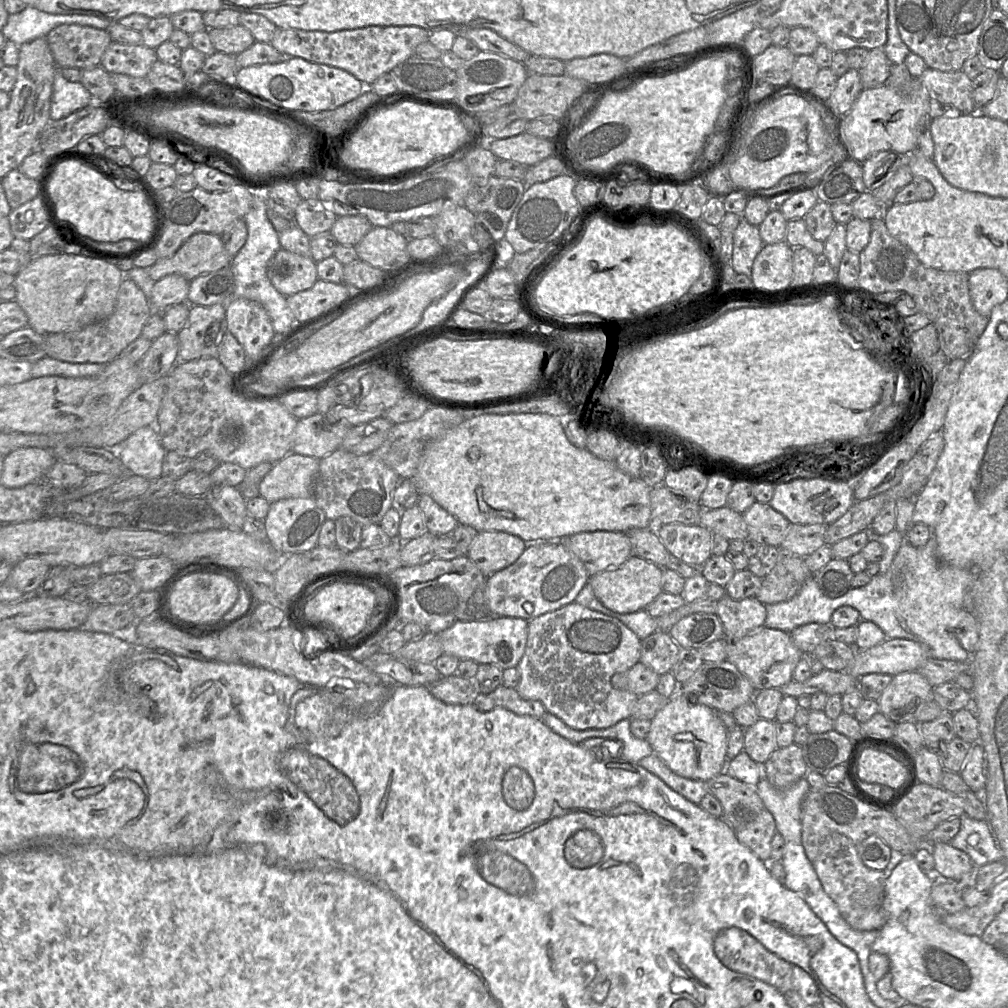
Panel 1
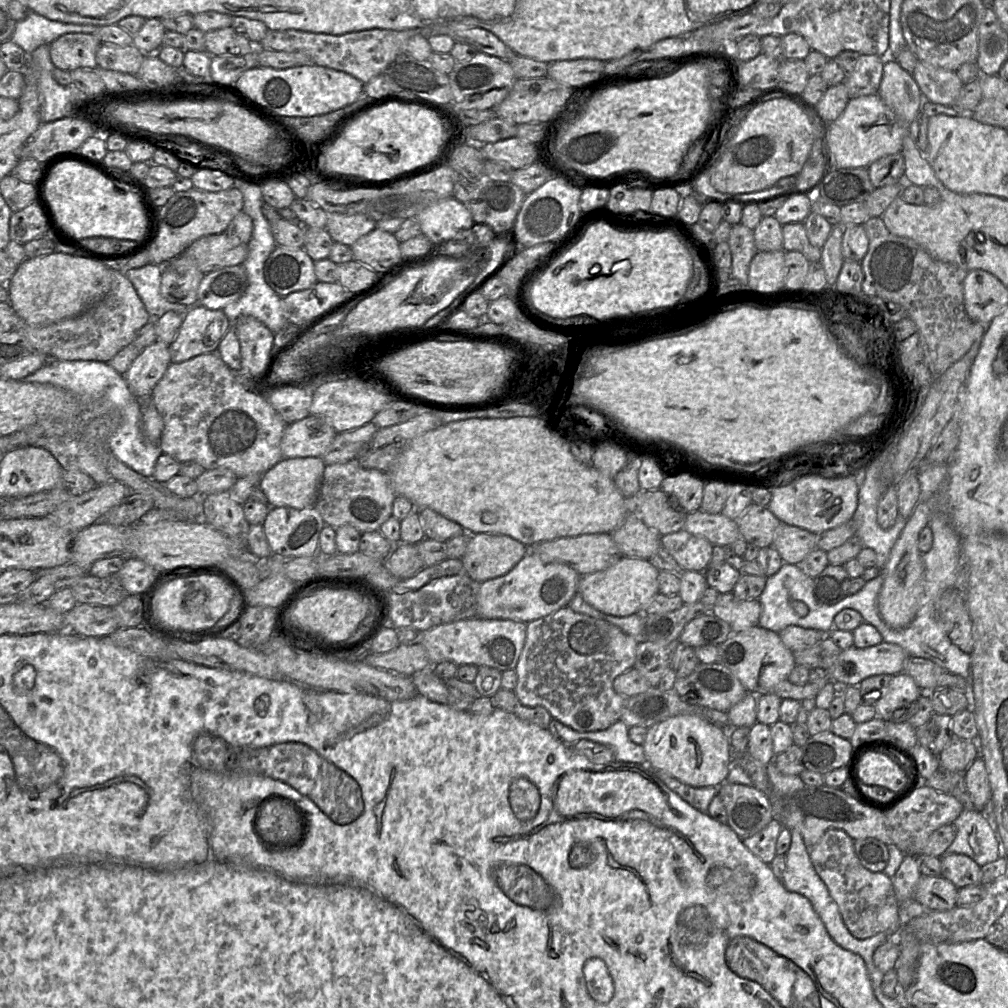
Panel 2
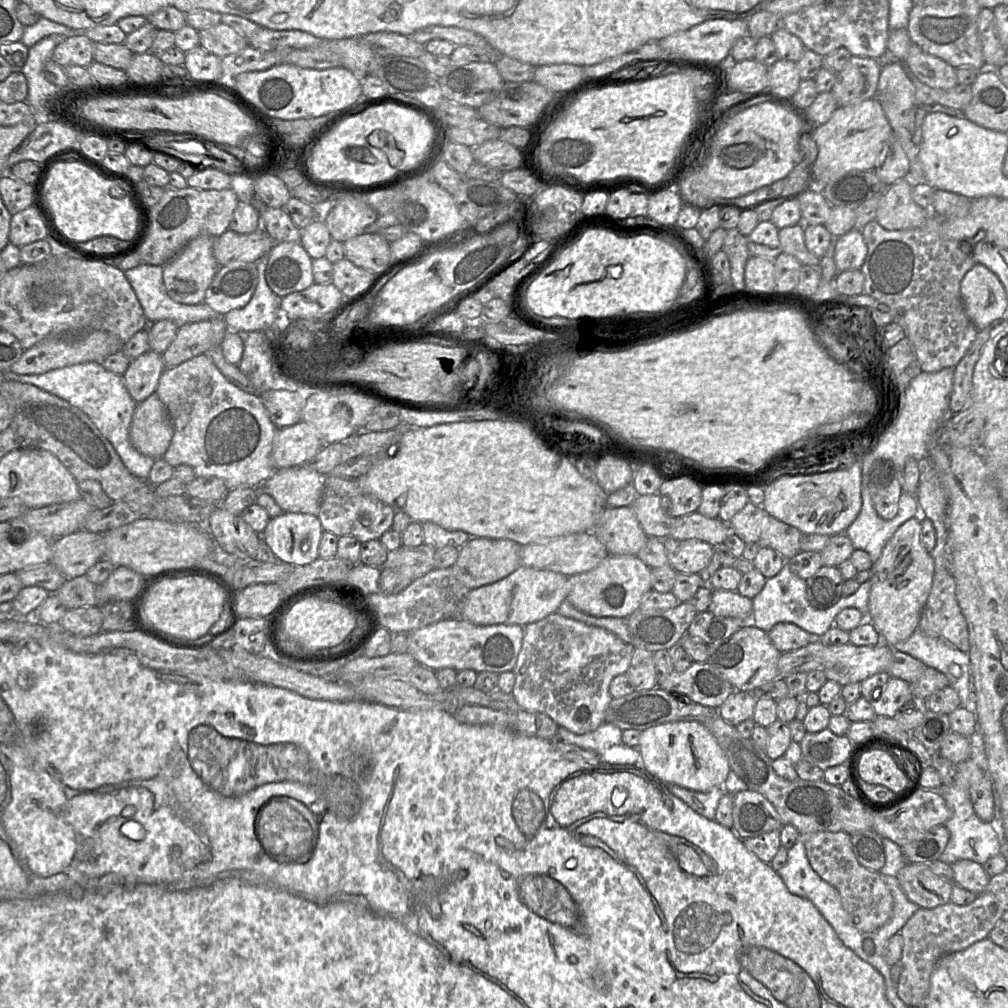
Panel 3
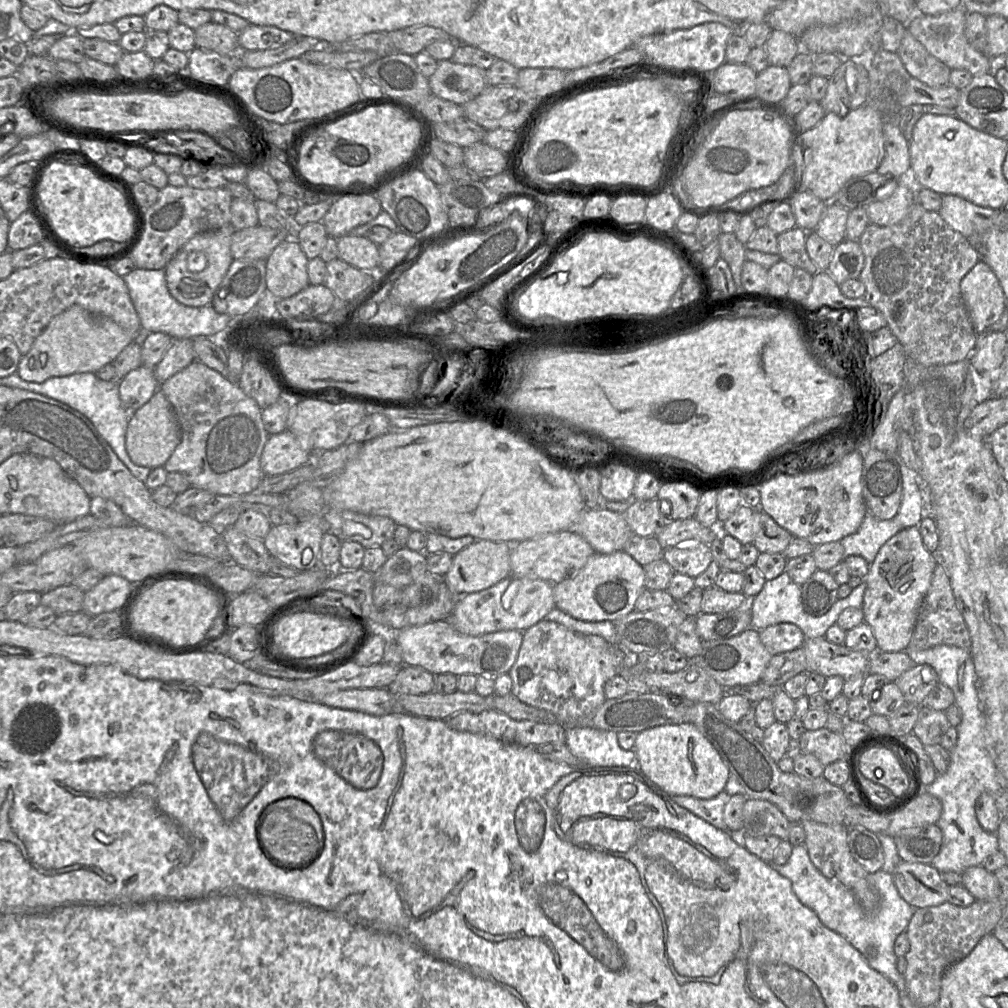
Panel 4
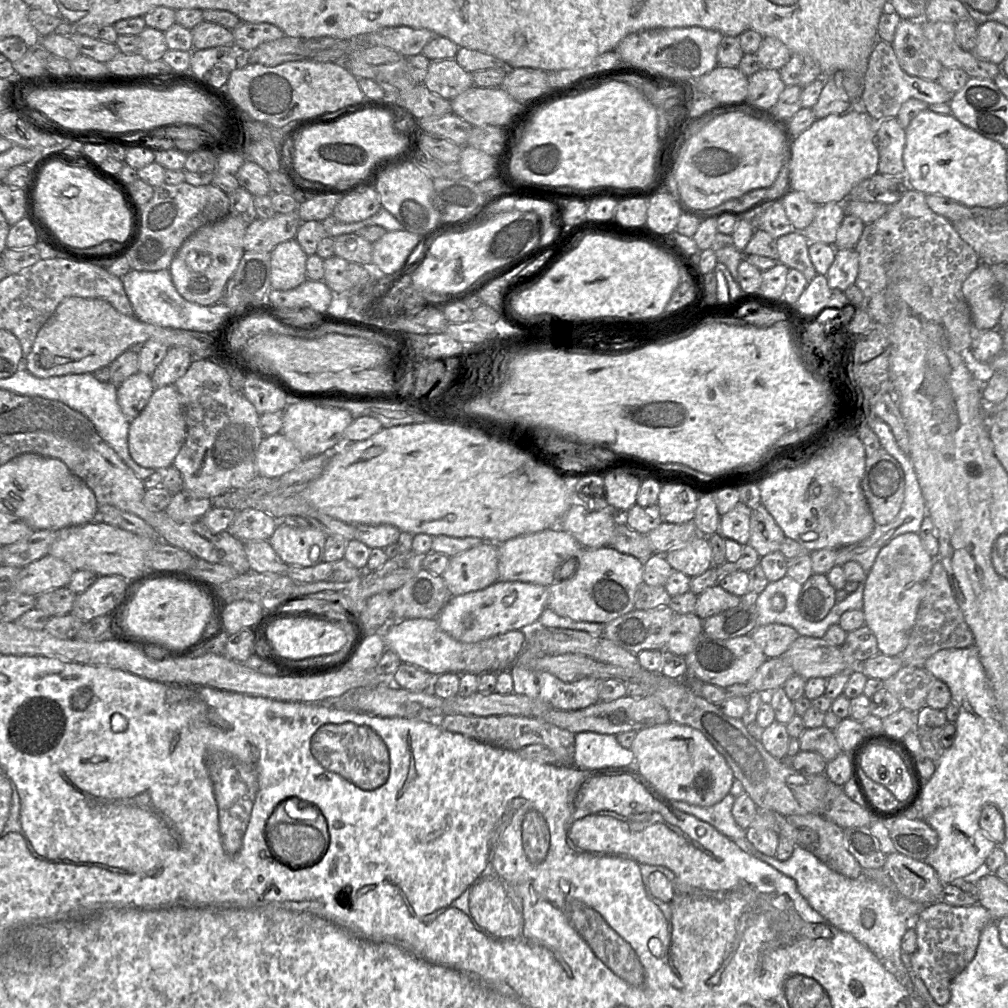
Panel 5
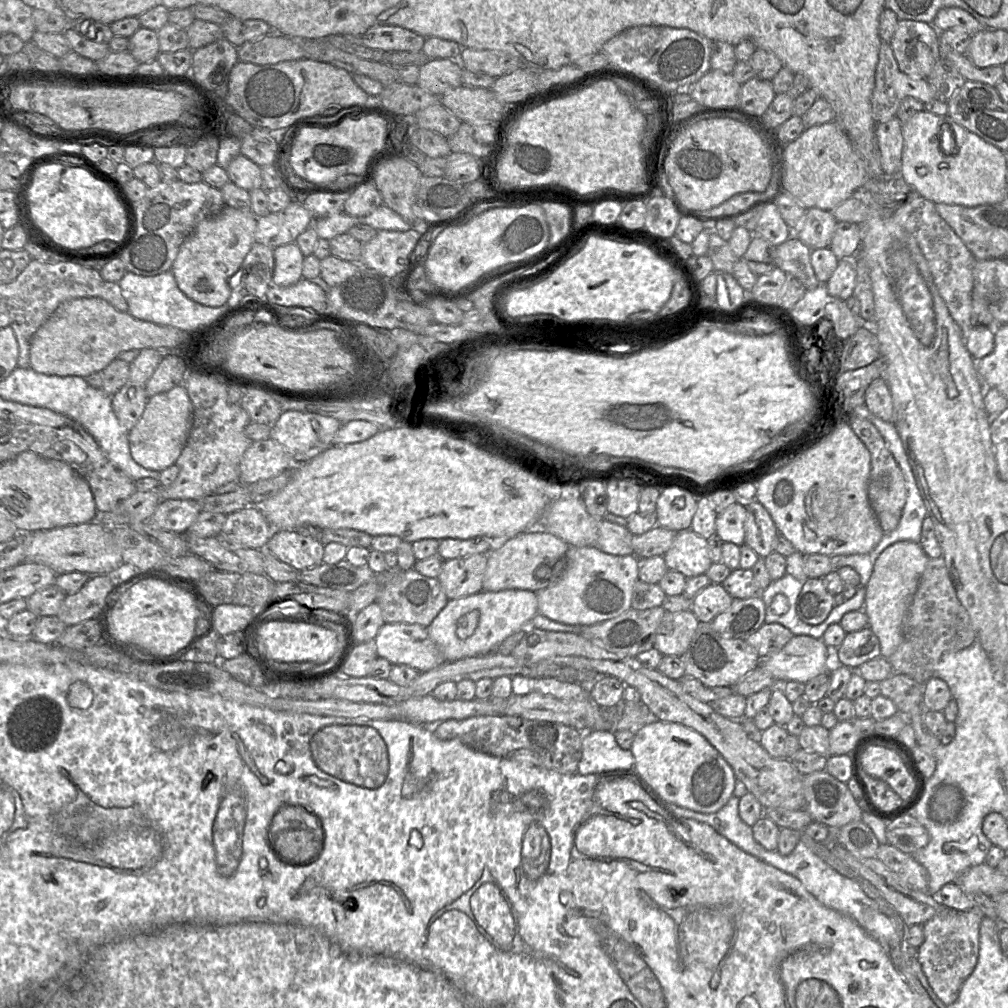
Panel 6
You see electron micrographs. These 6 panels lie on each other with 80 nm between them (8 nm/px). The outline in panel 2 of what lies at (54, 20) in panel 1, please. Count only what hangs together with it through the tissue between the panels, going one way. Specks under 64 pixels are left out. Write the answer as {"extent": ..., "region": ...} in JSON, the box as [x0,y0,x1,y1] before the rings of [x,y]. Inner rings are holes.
{"extent":[10,12,97,55],"region":[[[31,12],[24,20],[16,21],[15,30],[10,40],[30,55],[40,45],[50,44],[63,34],[94,32],[97,29],[96,25],[63,23]]]}

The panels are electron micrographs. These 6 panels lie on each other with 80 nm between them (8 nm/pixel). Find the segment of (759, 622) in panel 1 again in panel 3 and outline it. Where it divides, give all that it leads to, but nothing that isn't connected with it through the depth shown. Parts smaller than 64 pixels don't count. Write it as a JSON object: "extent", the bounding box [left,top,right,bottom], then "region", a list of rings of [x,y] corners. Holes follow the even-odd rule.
{"extent":[708,590,753,622],"region":[[[713,590],[708,610],[718,617],[734,617],[745,622],[752,614],[753,602],[737,591]]]}

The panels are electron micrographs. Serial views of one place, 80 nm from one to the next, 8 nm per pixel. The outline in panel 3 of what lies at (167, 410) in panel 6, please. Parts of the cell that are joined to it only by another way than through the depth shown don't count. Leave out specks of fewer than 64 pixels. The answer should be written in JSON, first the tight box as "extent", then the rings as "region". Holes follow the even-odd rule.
{"extent":[129,392,174,459],"region":[[[154,392],[137,404],[130,426],[129,437],[133,447],[153,459],[164,456],[174,435],[171,417]]]}

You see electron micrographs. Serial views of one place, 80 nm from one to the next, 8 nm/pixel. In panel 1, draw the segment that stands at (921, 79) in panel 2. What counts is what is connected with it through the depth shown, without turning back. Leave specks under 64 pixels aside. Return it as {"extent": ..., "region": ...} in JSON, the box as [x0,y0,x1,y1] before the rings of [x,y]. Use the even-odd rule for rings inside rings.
{"extent":[918,68,983,113],"region":[[[927,68],[918,79],[928,91],[931,99],[952,105],[961,113],[980,113],[983,108],[979,107],[973,99],[973,80],[961,70],[942,72]]]}

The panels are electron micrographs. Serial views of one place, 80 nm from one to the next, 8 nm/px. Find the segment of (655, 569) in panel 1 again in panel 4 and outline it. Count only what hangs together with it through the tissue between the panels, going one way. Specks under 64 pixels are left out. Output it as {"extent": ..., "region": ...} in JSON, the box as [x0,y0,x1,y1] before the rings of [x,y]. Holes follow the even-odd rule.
{"extent":[553,550,644,622],"region":[[[622,550],[611,554],[594,553],[574,578],[564,579],[554,585],[553,596],[555,607],[577,620],[613,622],[635,610],[635,603],[644,589],[644,567]]]}

